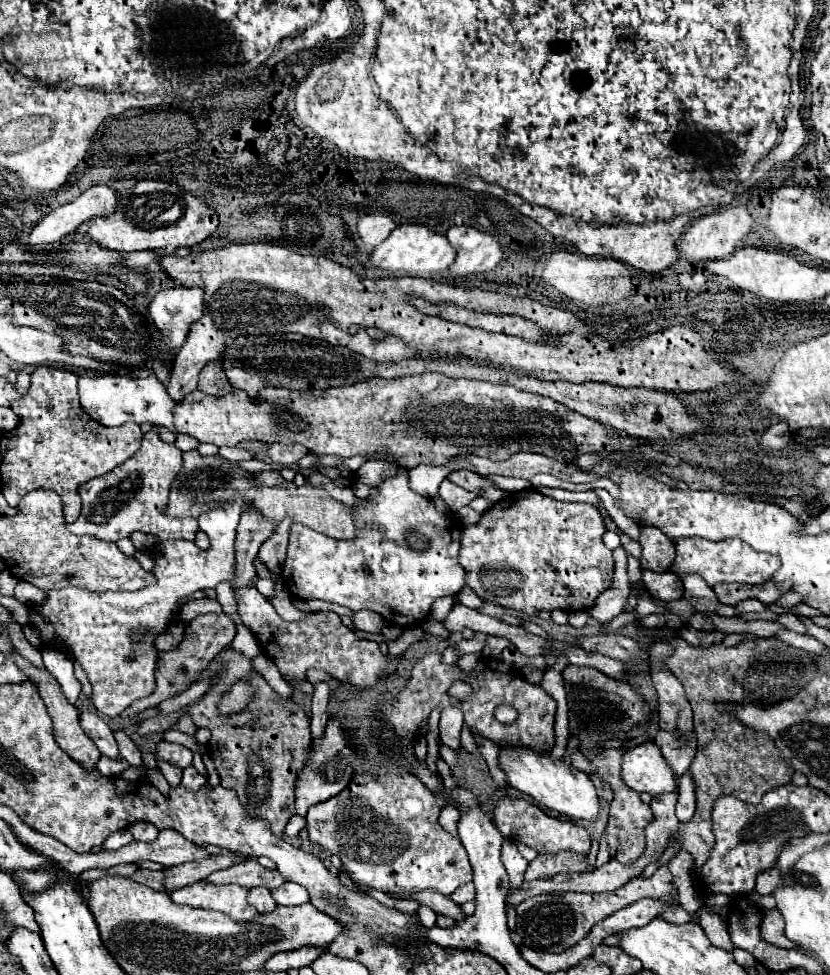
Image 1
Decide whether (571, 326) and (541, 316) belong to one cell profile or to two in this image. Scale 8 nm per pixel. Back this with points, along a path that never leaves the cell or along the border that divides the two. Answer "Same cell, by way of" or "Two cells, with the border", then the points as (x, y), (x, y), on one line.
Same cell, by way of (556, 320)

